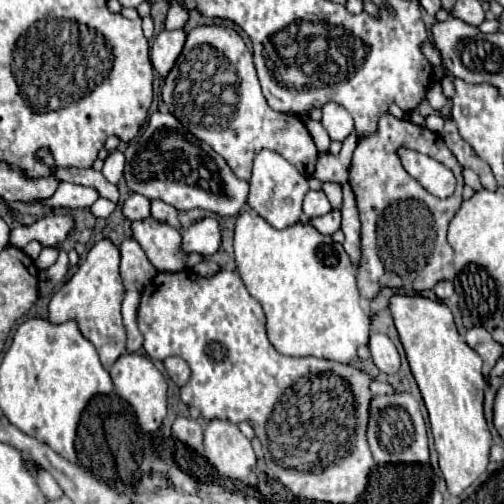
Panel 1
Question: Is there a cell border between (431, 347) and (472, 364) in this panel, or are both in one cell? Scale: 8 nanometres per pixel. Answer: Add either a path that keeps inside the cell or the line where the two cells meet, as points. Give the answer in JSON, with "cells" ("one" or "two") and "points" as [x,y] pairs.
{"cells":"one","points":[[449,365]]}

